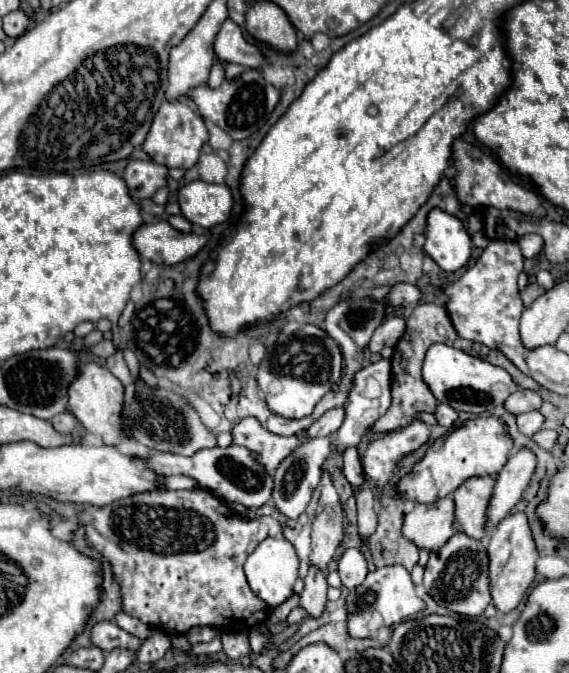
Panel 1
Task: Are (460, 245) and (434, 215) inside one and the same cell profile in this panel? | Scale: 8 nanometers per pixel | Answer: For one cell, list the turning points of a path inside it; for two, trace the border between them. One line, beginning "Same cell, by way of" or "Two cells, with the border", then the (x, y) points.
Same cell, by way of (448, 241)

